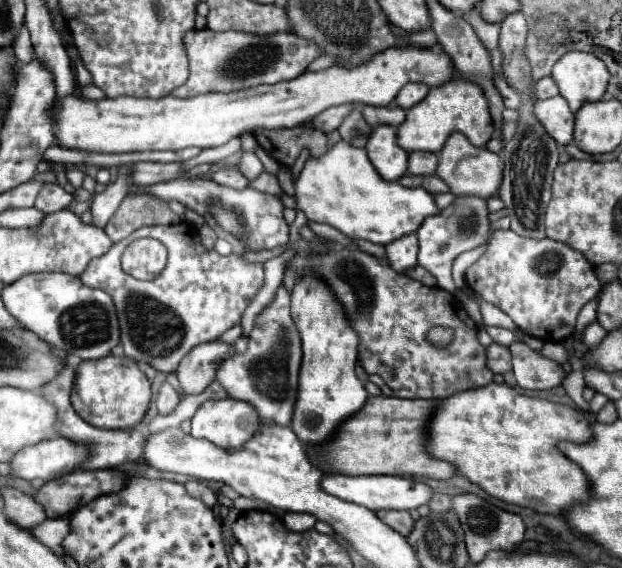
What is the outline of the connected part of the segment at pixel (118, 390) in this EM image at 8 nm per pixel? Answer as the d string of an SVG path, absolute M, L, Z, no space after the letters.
M108 355L94 361L80 361L76 367L72 405L76 413L94 427L132 429L144 419L150 399L152 391L148 377L138 369L136 361L130 361L128 357Z

